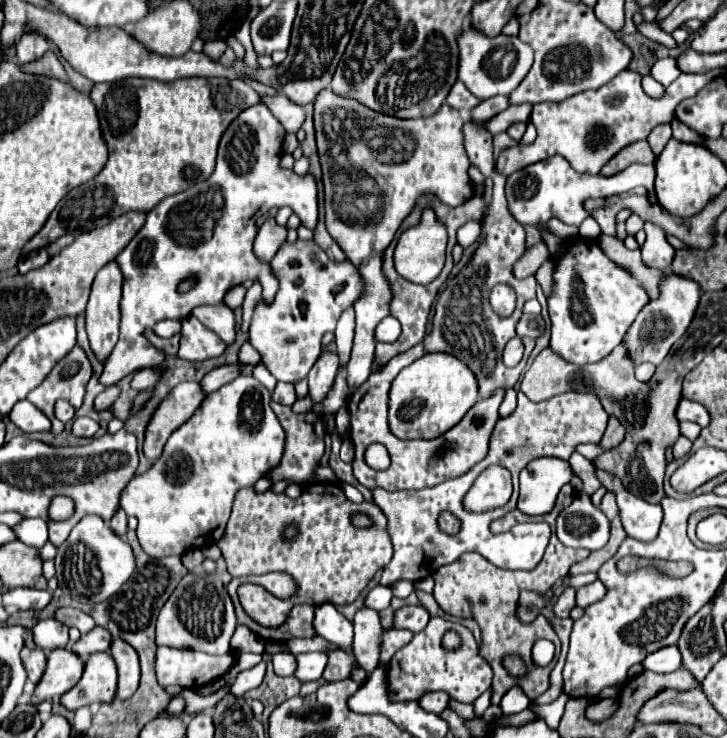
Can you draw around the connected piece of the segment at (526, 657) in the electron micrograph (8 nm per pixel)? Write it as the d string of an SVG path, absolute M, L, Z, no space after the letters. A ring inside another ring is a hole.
M551 534L549 546L545 550L543 560L539 562L539 566L531 572L521 572L521 570L501 570L495 568L489 560L485 560L481 554L463 554L457 562L441 566L433 578L435 578L435 590L433 596L437 600L437 604L441 604L441 608L447 614L453 616L463 616L467 618L469 612L473 612L479 628L481 628L481 646L479 646L479 654L491 664L493 668L493 684L491 684L491 704L499 706L503 694L511 688L511 686L521 686L523 692L535 700L537 696L541 696L550 685L550 673L554 668L558 655L561 650L561 642L555 634L555 630L549 626L545 616L537 616L535 622L531 624L521 624L515 618L515 602L519 598L521 590L533 590L537 594L545 594L547 590L553 588L553 584L569 574L569 568L575 562L581 562L589 556L589 550L573 550L567 546L561 546L561 542L557 540L555 534ZM539 638L547 638L554 643L556 648L555 657L547 668L537 668L531 662L531 646L535 640ZM505 654L517 654L519 658L523 658L525 666L529 666L529 674L525 678L513 678L509 674L509 670L505 670L501 658L505 658Z

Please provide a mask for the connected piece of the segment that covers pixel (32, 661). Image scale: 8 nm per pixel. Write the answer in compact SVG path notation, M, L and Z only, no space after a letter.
M33 648L29 650L29 654L23 658L23 666L27 672L27 681L24 686L24 691L18 704L29 704L31 694L45 670L45 652L41 648Z

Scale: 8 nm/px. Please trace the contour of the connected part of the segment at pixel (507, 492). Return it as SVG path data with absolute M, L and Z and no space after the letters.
M489 466L471 486L469 494L465 494L463 506L465 510L477 514L483 510L495 510L505 506L511 496L511 474L501 466Z

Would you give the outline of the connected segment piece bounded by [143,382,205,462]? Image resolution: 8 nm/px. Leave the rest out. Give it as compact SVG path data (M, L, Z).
M181 382L159 402L145 428L143 454L149 462L155 462L161 456L167 438L193 416L203 398L205 394L201 392L199 382Z

